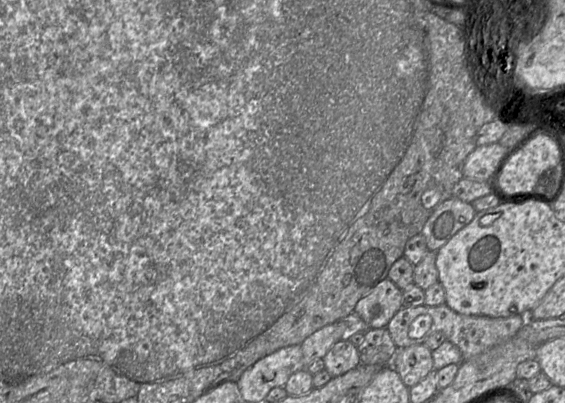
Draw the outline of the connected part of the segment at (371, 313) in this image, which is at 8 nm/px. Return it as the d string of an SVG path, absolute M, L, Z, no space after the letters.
M387 278L357 302L354 312L365 321L369 329L385 328L402 308L402 292Z

